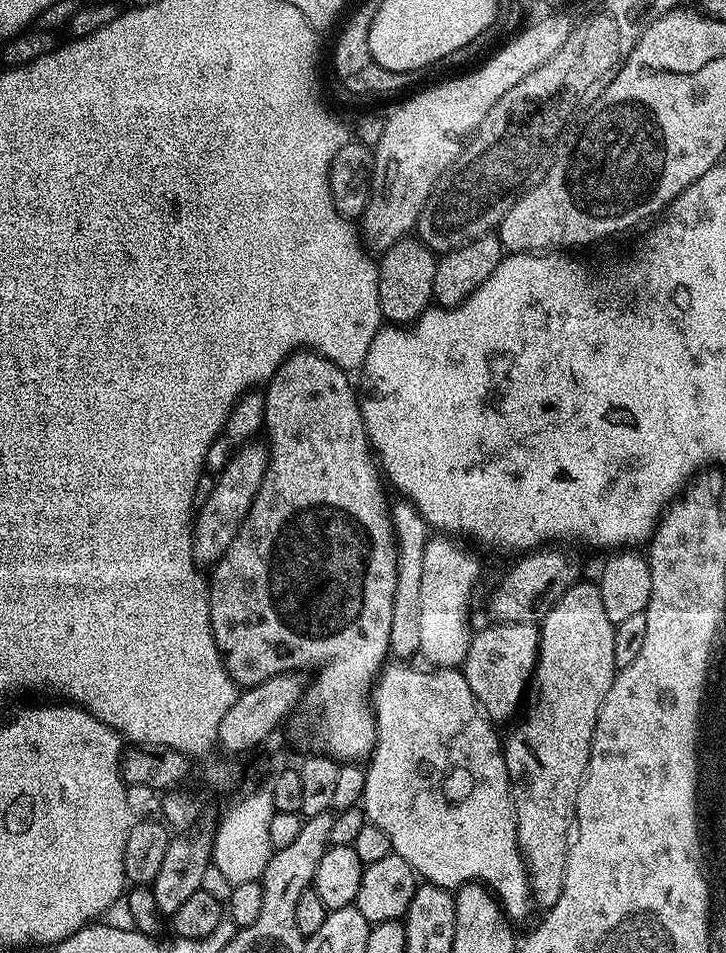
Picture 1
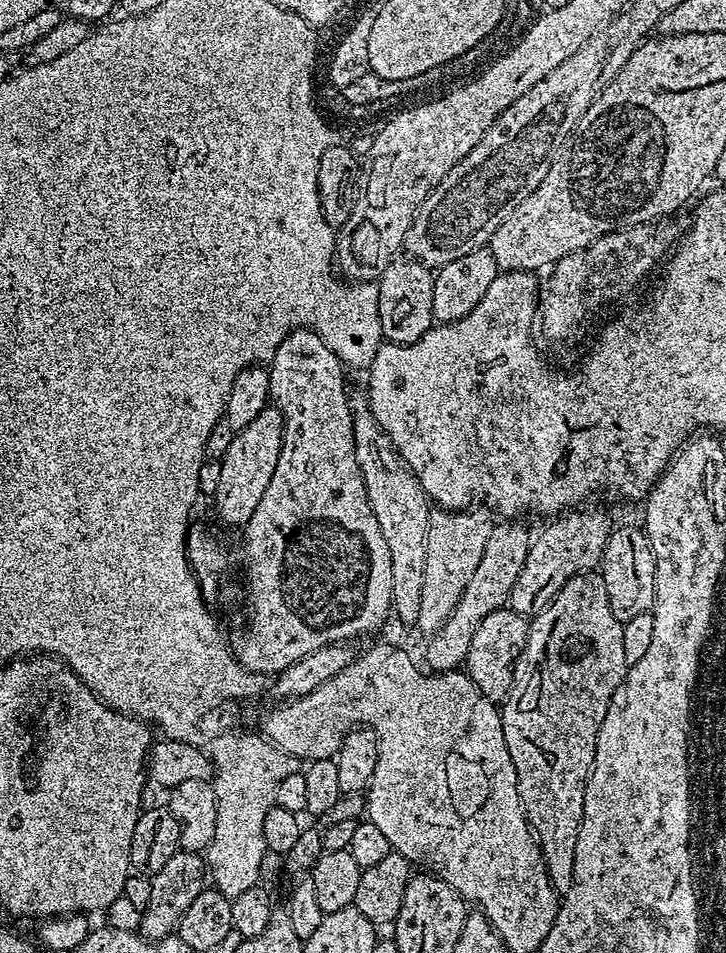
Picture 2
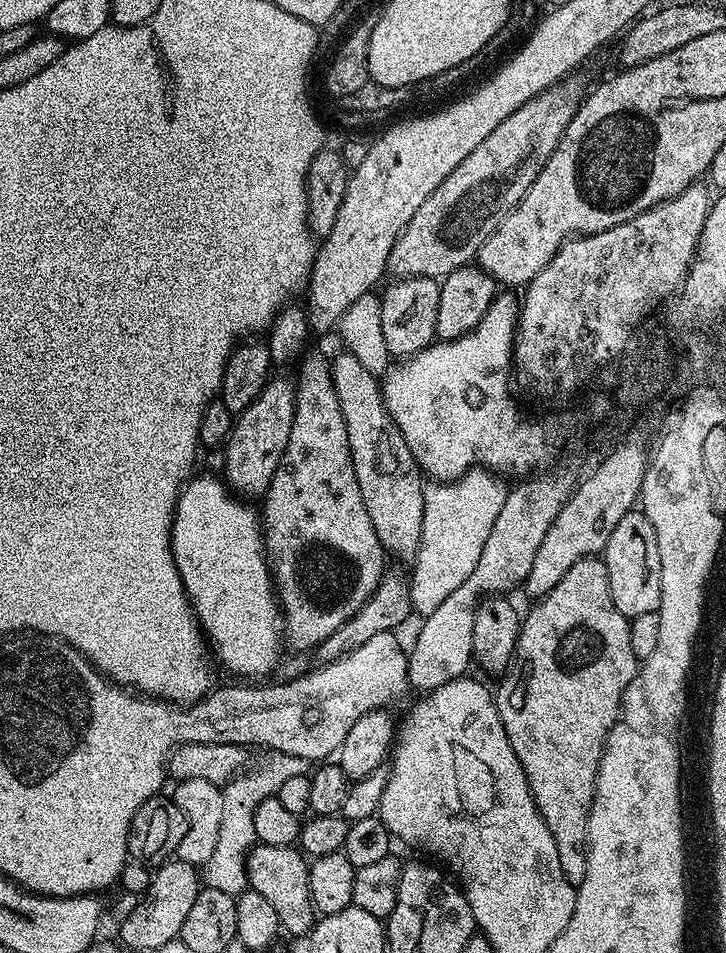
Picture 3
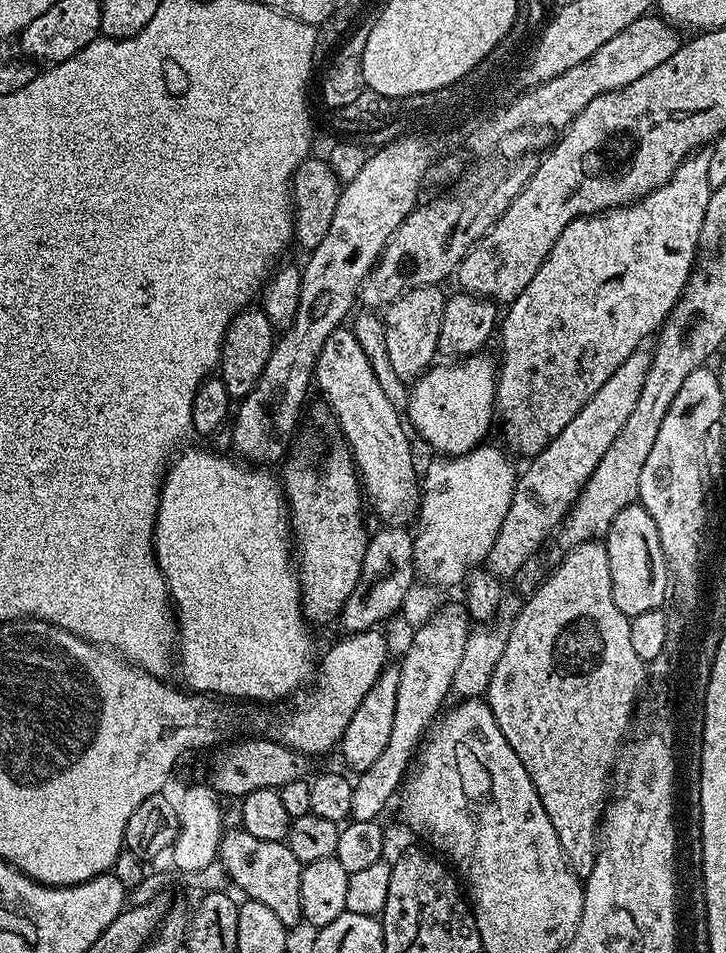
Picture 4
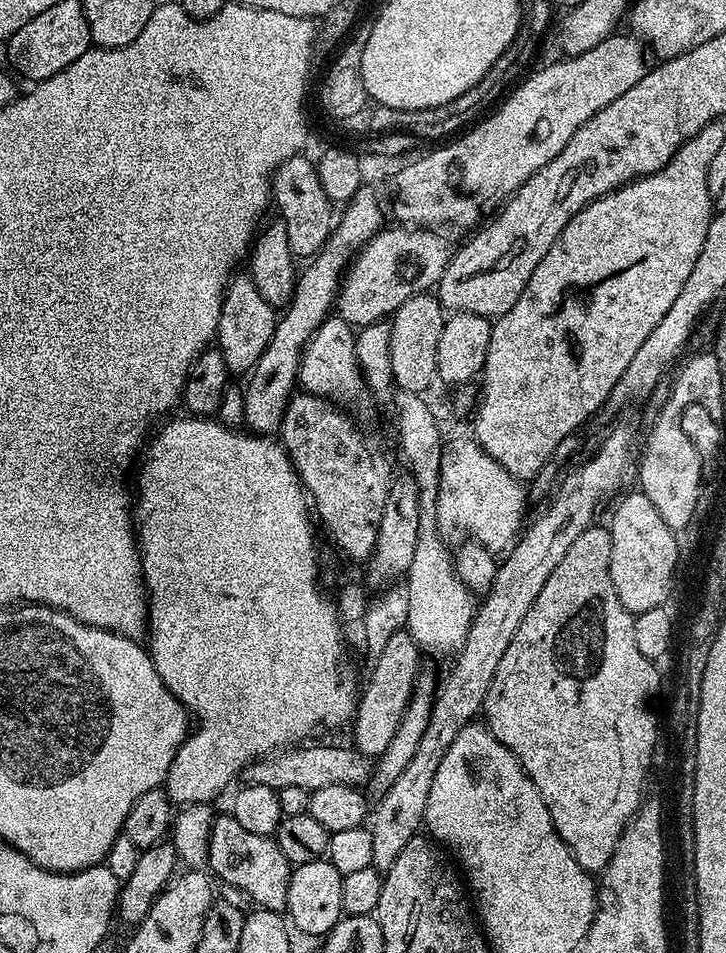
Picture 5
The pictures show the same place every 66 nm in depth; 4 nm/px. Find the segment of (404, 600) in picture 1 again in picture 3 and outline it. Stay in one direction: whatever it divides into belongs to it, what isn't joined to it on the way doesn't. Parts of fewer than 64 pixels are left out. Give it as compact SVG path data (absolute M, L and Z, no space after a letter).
M340 350L336 357L331 357L330 367L334 394L338 394L338 406L346 422L346 438L350 442L358 490L362 490L362 502L366 502L366 514L370 514L370 522L374 522L385 553L411 562L416 558L422 538L425 477L410 446L406 446L406 438L402 438L402 430L398 430L394 418L390 418L386 410L377 373L362 366L347 350Z

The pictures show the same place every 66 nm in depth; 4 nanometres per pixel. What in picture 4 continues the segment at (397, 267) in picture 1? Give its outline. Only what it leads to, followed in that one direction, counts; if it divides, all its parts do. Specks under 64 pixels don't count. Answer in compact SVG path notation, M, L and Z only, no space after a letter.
M431 284L430 286L422 286L421 288L415 288L406 294L402 294L393 304L389 304L387 308L383 309L382 319L384 322L384 354L386 357L386 364L389 369L392 367L393 374L396 375L400 380L408 380L407 382L415 381L417 377L427 372L429 368L433 367L434 361L437 359L438 334L442 330L442 310L444 309L444 301L446 299L445 293L442 294L440 291L441 289L435 284Z

